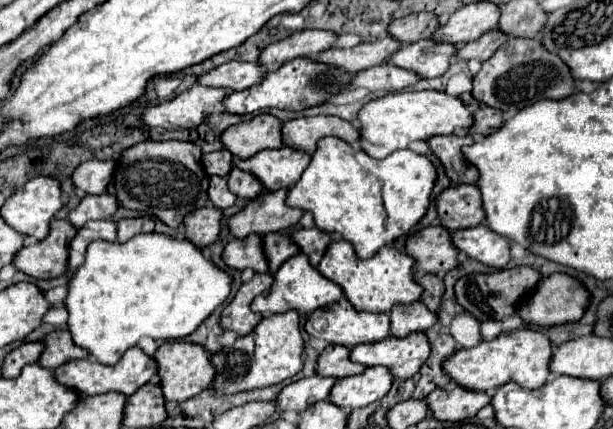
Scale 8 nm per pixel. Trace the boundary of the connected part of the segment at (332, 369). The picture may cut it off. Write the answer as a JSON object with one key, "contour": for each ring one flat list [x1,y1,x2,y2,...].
{"contour":[[329,344,317,362,317,374,321,376,335,376,335,378,345,378,353,376,367,370,365,364,353,362,349,358,349,348,343,348,339,344]]}

